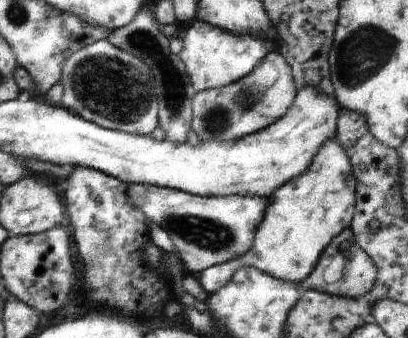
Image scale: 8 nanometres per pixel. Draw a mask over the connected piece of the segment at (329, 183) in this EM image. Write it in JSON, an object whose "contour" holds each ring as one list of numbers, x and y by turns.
{"contour":[[337,138,325,143,318,150,318,153,315,154,309,169,305,173,299,175,298,178,291,179,285,186,282,186,281,189,275,191,273,195,267,198,265,217,255,233,251,249,246,254,243,254,241,258,208,267,200,273,201,275,196,275,199,283,201,283,201,287,208,294,215,293,221,290,223,286,226,286,237,271,245,267,257,267,259,271,265,271,277,279,285,280,295,285,299,285,302,281,309,278,317,260,321,257,321,253,325,251,325,247,343,229,350,227,353,214,355,213,356,200,356,179,351,175,351,172,349,157,347,157,345,149,341,147]]}

